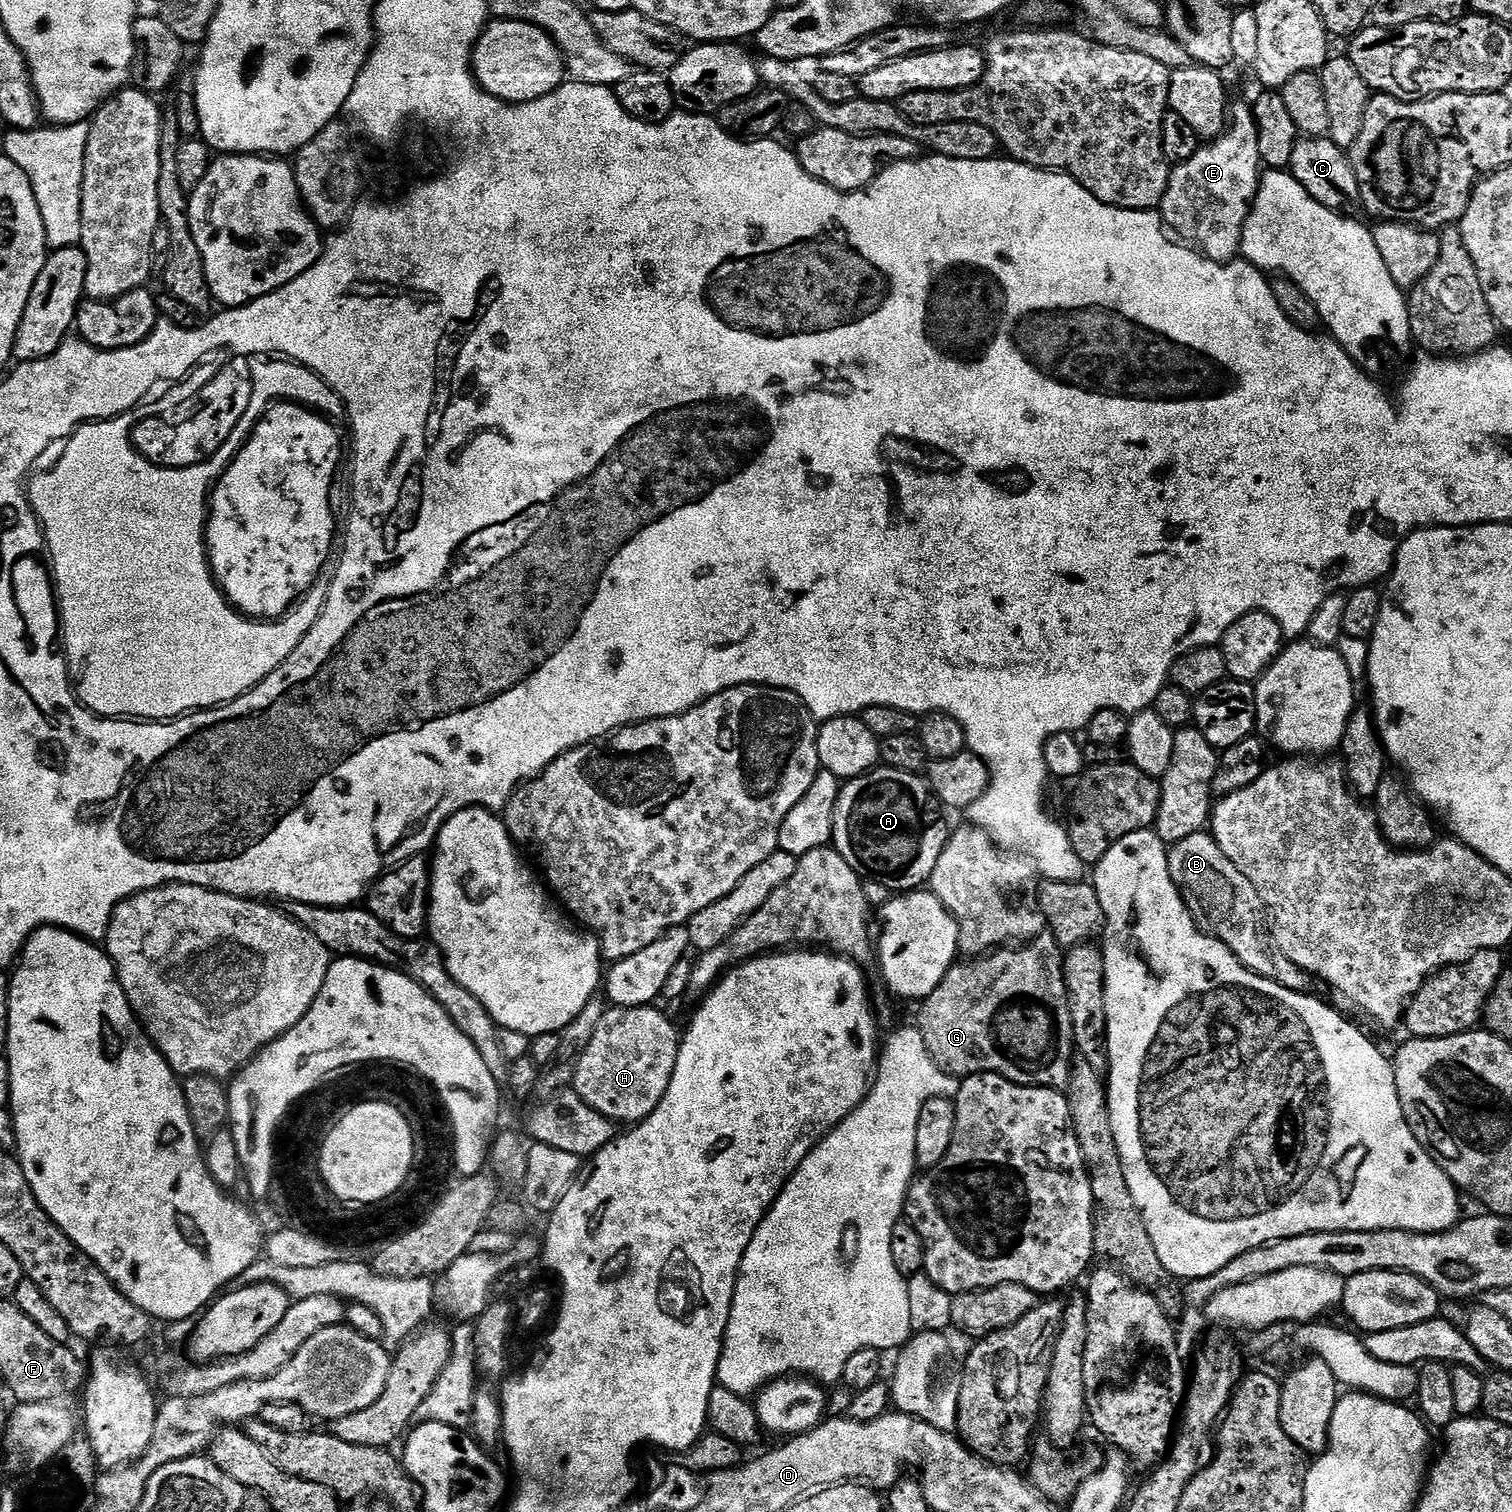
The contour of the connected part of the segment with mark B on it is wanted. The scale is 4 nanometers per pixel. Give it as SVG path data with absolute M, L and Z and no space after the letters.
M1203 830L1171 845L1168 865L1192 917L1209 936L1221 940L1250 971L1277 980L1295 992L1303 992L1309 987L1308 973L1286 958L1276 944L1258 890L1254 890L1254 882L1250 882L1250 878L1246 878L1246 874L1222 854L1211 834Z

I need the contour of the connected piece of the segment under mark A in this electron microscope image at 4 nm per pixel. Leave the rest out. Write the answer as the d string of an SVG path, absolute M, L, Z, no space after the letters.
M877 766L872 771L865 772L863 776L855 776L855 778L847 781L841 787L840 797L836 803L836 813L834 814L832 844L836 851L842 854L842 858L846 858L846 862L850 862L850 866L855 872L859 872L865 877L874 880L880 880L884 884L884 887L893 893L903 894L913 890L920 890L931 881L932 875L934 874L934 866L938 866L938 858L942 858L942 850L948 844L950 827L948 828L948 820L944 815L946 815L946 812L941 805L940 799L932 792L932 787L928 785L928 781L923 775L906 774L902 770Z

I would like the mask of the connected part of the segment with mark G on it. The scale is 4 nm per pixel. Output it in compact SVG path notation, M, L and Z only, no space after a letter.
M1045 930L1039 936L1035 936L1033 940L1021 943L1019 946L1001 946L983 956L977 956L964 962L968 964L963 964L963 962L953 964L952 969L946 974L946 978L942 982L938 982L938 986L934 986L931 994L925 996L919 1005L919 1008L921 1008L918 1027L926 1042L926 1048L930 1050L930 1054L938 1067L943 1072L948 1073L948 1075L957 1078L989 1072L990 1074L998 1074L1015 1084L1033 1084L1035 1088L1067 1089L1074 1071L1074 1065L1072 1065L1074 1041L1072 1030L1068 1023L1068 1019L1070 1018L1068 992L1062 986L1064 982L1064 954L1065 949L1061 948L1059 942L1052 936L1051 932Z

